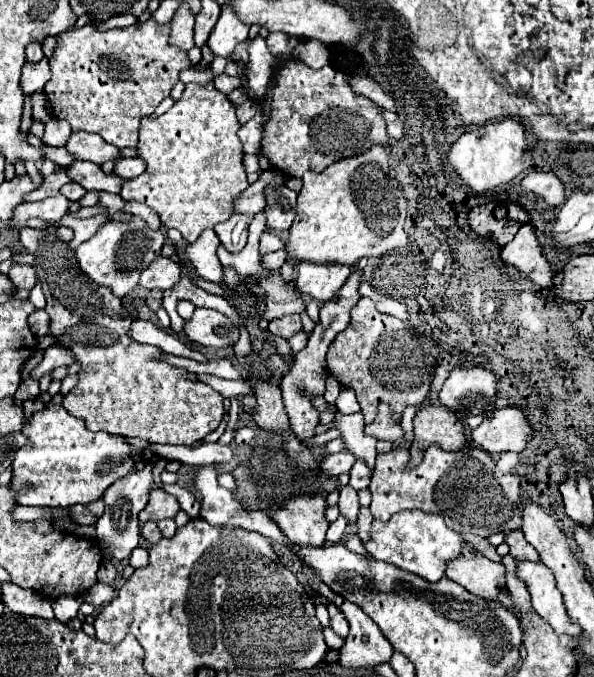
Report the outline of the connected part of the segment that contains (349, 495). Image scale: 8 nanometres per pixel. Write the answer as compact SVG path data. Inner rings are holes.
M342 487L340 489L340 499L338 499L338 507L340 507L340 515L348 519L348 525L356 523L356 515L358 515L358 493L352 487Z

